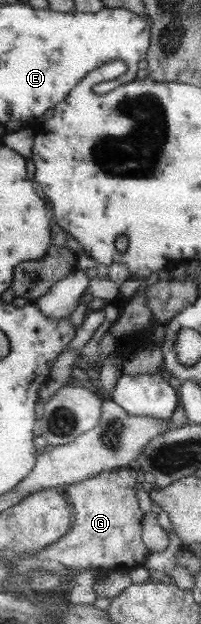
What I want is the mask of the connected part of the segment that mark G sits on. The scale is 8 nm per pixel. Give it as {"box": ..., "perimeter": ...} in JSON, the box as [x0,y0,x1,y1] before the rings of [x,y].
{"box":[35,468,151,571],"perimeter":[[[128,468],[110,472],[103,471],[85,481],[71,483],[67,489],[67,498],[71,499],[71,504],[77,509],[75,525],[61,539],[47,546],[35,556],[42,560],[59,562],[66,568],[79,571],[113,567],[128,571],[137,566],[144,566],[151,551],[148,551],[142,540],[142,520],[145,519],[145,514],[139,508],[137,499],[137,489],[140,487],[137,477],[137,470]]]}

